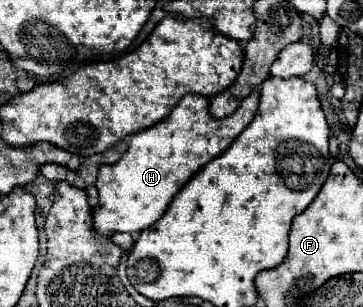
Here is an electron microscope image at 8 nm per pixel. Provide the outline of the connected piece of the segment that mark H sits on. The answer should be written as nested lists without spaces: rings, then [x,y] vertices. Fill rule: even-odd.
[[[259,92],[249,94],[235,114],[217,120],[209,114],[209,100],[187,94],[159,124],[129,136],[129,148],[119,162],[101,166],[97,174],[99,204],[93,210],[93,230],[111,236],[115,232],[137,234],[153,226],[169,208],[173,196],[213,158],[223,154],[257,114]]]

